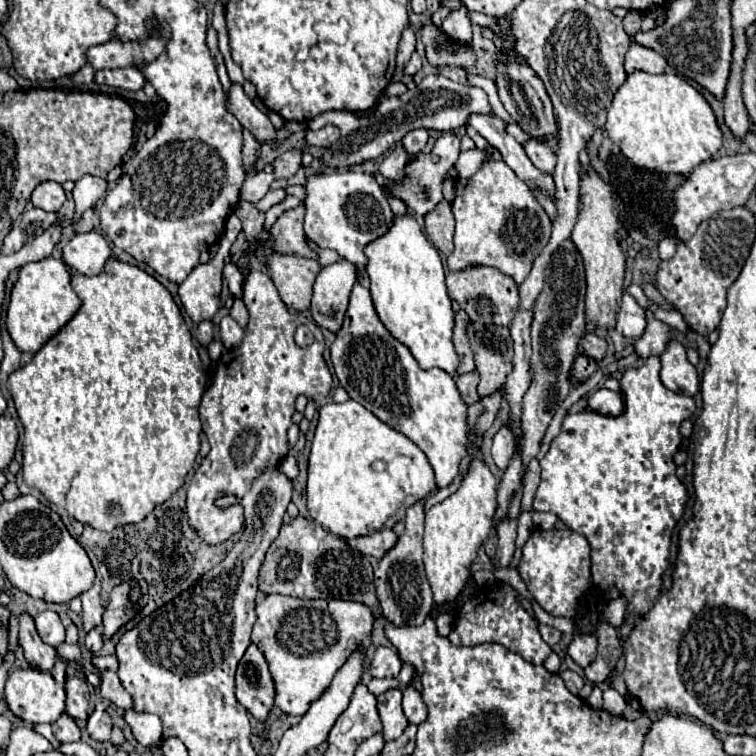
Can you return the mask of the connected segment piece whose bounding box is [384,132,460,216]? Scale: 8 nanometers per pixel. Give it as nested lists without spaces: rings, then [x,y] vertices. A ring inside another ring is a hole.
[[[444,132],[436,140],[436,146],[430,154],[420,152],[420,154],[412,156],[412,162],[408,162],[408,166],[404,166],[404,178],[400,178],[400,182],[394,182],[392,186],[384,186],[384,194],[392,196],[392,198],[400,198],[408,208],[414,210],[414,214],[426,216],[442,202],[442,198],[444,198],[442,182],[444,182],[448,170],[456,164],[458,154],[460,154],[460,138],[452,132]]]

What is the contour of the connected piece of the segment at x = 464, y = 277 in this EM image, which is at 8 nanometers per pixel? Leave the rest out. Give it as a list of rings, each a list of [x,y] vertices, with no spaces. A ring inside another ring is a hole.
[[[474,266],[474,268],[466,268],[462,272],[450,272],[446,276],[446,286],[448,286],[450,298],[456,300],[460,304],[460,308],[466,310],[470,320],[474,320],[474,322],[510,328],[510,324],[516,316],[516,310],[520,306],[516,282],[512,282],[512,278],[508,278],[506,274],[502,274],[500,270],[490,268],[490,266]]]

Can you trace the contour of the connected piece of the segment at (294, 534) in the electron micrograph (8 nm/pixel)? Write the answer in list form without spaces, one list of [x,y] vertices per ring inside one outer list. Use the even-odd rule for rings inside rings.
[[[296,516],[290,524],[284,524],[280,528],[280,536],[272,542],[266,560],[262,564],[260,576],[258,576],[258,590],[264,594],[286,594],[286,596],[298,596],[298,598],[340,598],[340,600],[354,600],[362,602],[368,608],[378,606],[376,590],[374,590],[374,574],[372,564],[364,554],[354,550],[344,538],[326,532],[320,524]]]

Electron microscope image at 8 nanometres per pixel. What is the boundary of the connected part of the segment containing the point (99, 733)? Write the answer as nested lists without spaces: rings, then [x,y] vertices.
[[[96,704],[90,718],[88,718],[88,734],[98,740],[110,740],[110,732],[112,732],[112,718],[106,712],[106,704]]]

